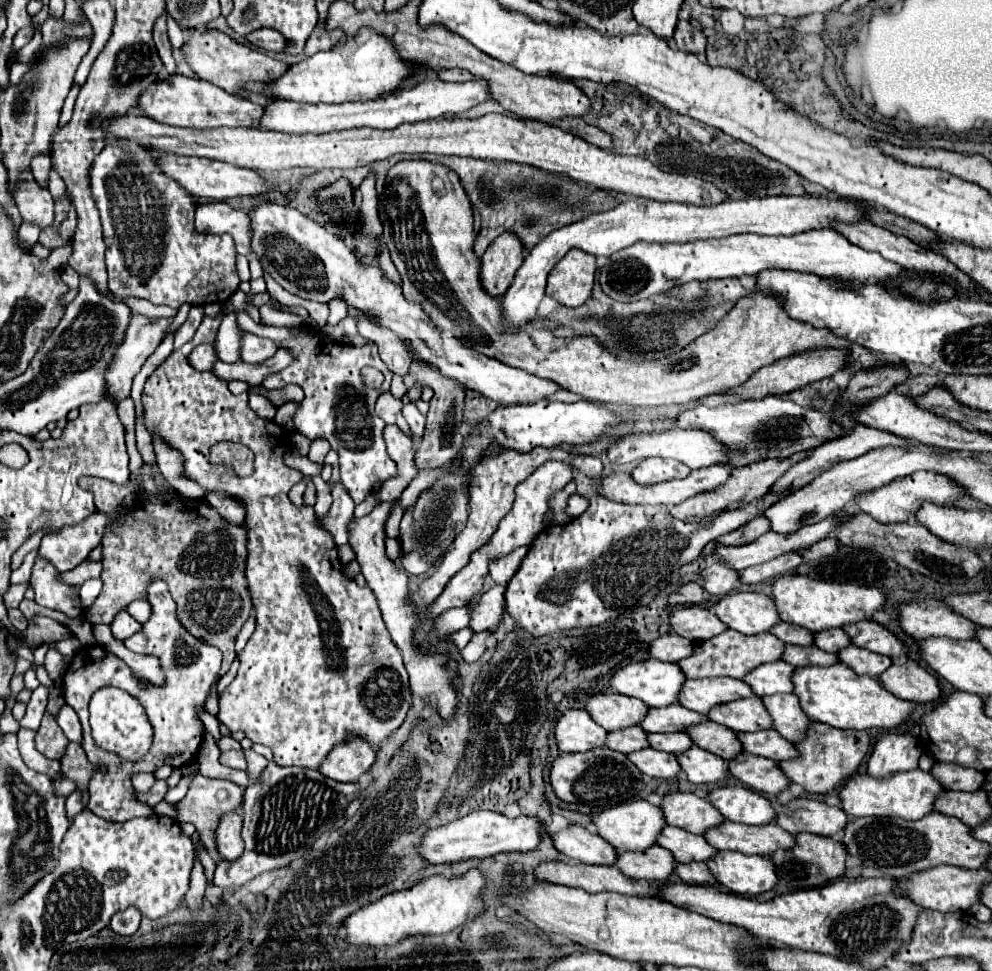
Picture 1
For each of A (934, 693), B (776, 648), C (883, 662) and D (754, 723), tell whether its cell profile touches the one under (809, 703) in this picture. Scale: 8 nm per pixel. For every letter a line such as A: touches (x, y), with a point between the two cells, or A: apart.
A: touches (892, 693)
B: apart
C: touches (856, 672)
D: apart

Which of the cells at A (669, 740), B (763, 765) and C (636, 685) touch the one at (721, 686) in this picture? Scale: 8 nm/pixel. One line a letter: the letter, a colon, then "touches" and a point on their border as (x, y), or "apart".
A: apart
B: apart
C: touches (680, 690)

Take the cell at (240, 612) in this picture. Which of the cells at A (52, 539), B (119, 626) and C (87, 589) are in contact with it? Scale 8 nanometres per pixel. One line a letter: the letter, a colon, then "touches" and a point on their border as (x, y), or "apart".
A: touches (105, 524)
B: touches (116, 615)
C: touches (98, 594)

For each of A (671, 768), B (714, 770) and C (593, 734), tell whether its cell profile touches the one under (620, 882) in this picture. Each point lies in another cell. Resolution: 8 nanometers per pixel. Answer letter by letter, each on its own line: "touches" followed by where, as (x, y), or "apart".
A: apart
B: apart
C: apart

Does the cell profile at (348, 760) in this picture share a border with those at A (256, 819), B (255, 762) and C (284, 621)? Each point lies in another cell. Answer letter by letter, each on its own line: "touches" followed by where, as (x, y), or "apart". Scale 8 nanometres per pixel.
A: touches (334, 779)
B: apart
C: touches (344, 741)

